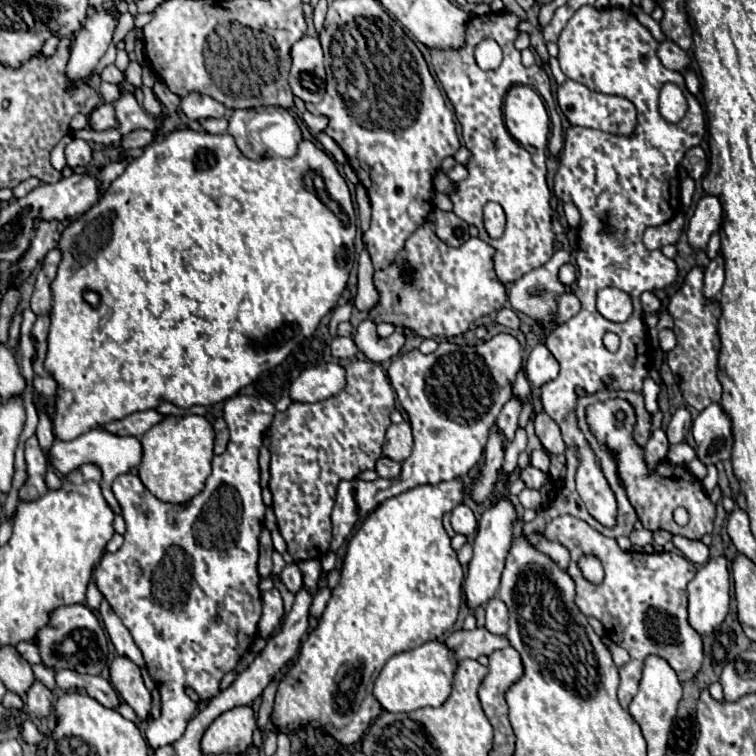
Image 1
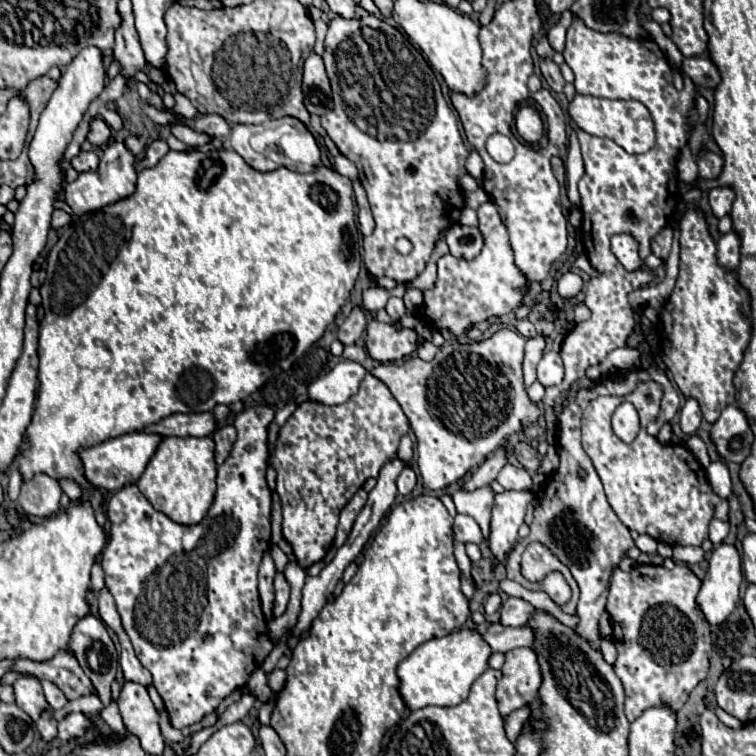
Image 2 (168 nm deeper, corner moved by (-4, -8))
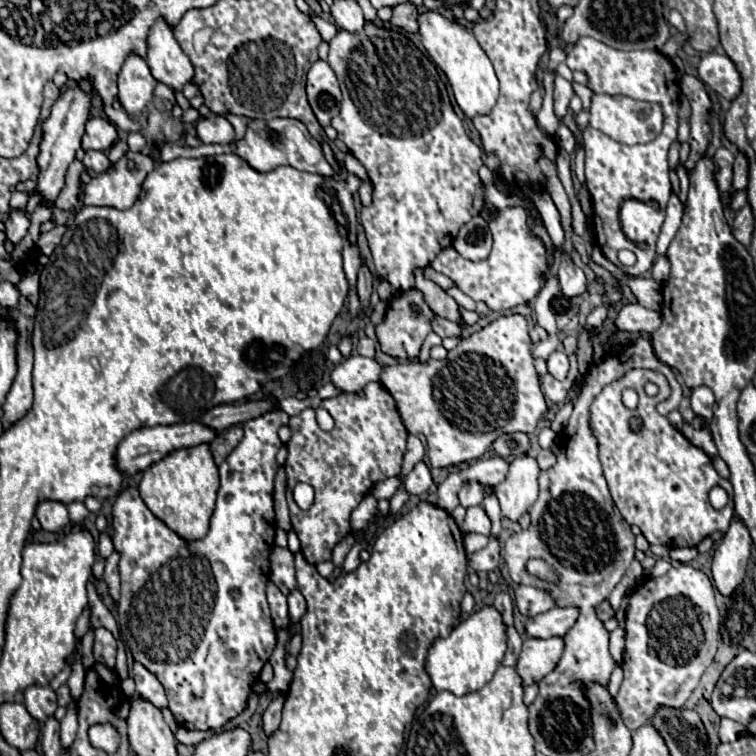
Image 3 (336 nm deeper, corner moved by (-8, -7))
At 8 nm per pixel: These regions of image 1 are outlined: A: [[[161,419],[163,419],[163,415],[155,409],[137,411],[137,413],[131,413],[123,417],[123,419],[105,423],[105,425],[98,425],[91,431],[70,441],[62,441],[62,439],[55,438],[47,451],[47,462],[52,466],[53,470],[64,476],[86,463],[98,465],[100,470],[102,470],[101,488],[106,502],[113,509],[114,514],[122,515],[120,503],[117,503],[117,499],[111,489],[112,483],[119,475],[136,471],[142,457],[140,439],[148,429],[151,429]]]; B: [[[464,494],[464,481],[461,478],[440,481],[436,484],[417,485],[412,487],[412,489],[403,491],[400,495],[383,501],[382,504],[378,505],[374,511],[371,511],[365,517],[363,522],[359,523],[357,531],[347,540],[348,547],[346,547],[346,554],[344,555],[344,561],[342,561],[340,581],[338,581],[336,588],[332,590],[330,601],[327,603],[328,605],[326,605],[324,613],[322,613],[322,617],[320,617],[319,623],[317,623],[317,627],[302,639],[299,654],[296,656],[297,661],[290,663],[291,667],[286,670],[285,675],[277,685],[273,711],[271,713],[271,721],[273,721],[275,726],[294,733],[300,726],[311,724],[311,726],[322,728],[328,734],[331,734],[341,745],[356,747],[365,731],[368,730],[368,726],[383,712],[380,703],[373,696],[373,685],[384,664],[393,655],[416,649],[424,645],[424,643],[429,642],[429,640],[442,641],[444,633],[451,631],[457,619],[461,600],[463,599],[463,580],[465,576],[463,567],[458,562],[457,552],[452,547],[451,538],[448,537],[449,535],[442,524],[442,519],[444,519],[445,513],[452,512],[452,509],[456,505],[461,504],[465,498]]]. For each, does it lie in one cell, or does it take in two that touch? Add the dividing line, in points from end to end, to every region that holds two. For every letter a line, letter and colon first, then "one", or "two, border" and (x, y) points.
A: two, border (95, 427), (120, 436), (135, 436), (139, 440)
B: one

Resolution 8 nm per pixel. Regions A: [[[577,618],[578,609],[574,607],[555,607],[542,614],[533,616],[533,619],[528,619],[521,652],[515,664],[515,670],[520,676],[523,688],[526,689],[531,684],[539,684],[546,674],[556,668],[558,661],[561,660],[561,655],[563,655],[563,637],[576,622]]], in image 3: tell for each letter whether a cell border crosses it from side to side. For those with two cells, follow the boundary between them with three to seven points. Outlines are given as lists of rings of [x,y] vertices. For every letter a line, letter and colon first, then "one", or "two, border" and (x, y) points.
A: two, border (525, 637), (544, 638), (555, 635), (562, 637)

